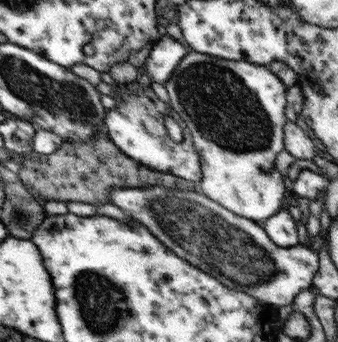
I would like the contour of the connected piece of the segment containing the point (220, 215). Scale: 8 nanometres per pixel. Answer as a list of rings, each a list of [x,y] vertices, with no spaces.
[[[149,185],[141,188],[111,187],[109,198],[113,206],[117,206],[130,219],[141,222],[165,248],[169,248],[171,252],[181,257],[181,260],[188,261],[201,272],[216,277],[221,284],[229,288],[248,293],[259,302],[276,308],[285,304],[291,305],[297,292],[303,291],[312,284],[313,275],[317,270],[317,252],[302,244],[290,247],[277,245],[264,231],[262,222],[258,223],[257,220],[237,216],[236,213],[229,212],[229,209],[223,208],[203,194],[187,189]]]

